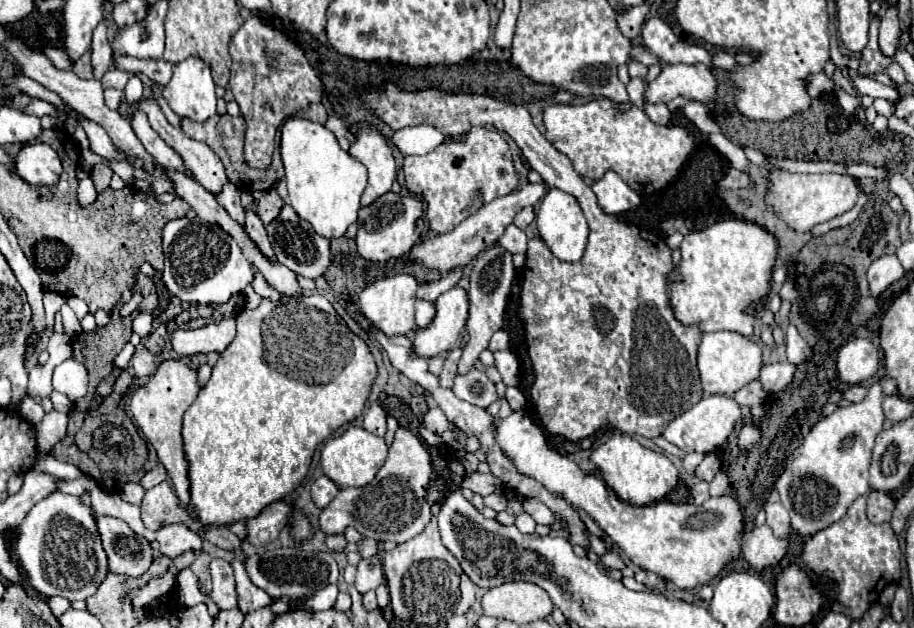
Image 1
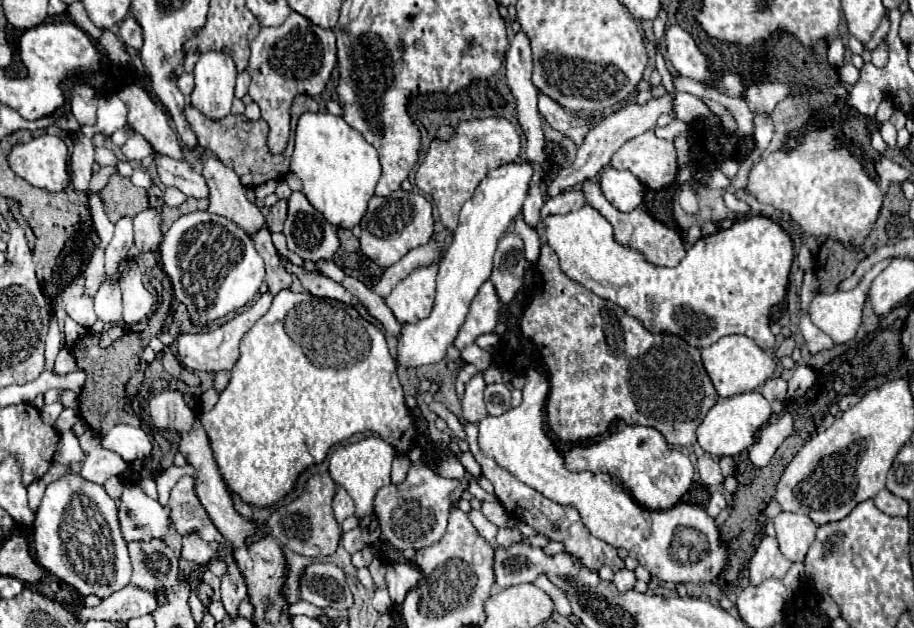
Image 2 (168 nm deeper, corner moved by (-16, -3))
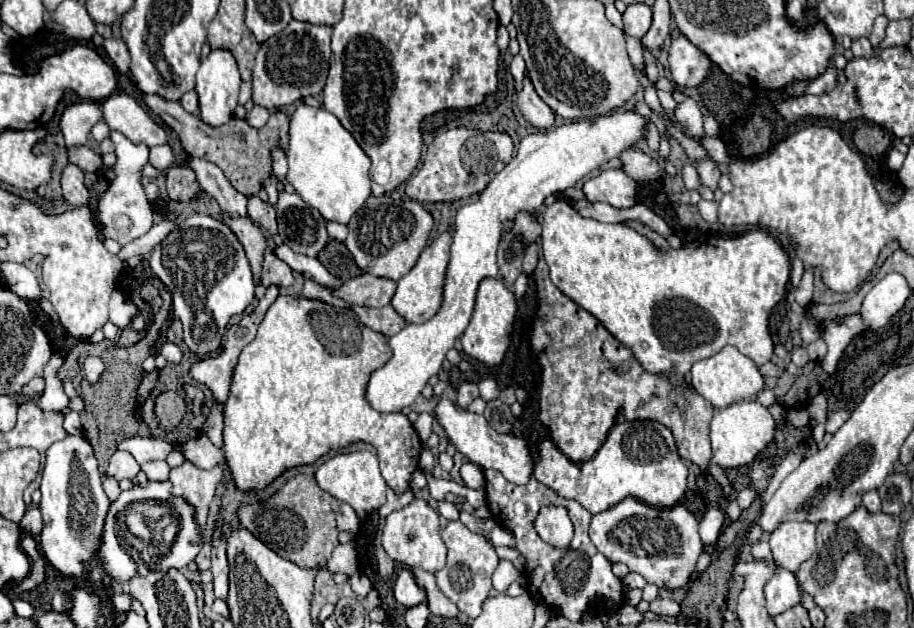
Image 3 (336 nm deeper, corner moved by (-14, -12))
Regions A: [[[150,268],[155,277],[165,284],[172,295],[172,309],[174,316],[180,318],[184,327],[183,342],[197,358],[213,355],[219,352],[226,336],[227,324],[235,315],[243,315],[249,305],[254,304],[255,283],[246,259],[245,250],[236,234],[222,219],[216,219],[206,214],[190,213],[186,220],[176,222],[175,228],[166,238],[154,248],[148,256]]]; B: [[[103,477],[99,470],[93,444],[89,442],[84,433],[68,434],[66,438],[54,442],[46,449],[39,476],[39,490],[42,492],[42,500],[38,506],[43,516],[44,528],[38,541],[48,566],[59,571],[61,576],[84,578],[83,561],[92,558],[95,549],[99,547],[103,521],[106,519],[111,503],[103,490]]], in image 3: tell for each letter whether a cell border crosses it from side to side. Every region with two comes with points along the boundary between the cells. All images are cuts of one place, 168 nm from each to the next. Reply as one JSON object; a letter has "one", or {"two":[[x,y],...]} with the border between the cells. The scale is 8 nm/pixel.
{"A":"one","B":"one"}

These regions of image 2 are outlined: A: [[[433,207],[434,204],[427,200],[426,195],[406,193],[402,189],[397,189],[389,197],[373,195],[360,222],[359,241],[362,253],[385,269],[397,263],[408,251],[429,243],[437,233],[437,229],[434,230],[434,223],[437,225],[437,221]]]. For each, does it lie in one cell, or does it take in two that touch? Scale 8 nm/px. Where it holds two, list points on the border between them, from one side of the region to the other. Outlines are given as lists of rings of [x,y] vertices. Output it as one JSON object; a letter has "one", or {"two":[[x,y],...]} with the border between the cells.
{"A":"one"}

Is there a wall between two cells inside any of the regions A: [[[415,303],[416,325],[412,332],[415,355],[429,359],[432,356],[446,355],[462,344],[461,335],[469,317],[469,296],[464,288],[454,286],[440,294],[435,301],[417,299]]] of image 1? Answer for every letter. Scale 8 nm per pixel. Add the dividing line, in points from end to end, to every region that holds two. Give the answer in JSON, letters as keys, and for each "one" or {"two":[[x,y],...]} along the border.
{"A":{"two":[[435,301],[434,317],[426,327],[415,329]]}}

